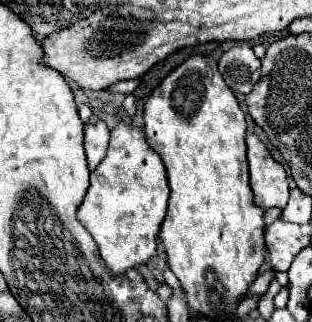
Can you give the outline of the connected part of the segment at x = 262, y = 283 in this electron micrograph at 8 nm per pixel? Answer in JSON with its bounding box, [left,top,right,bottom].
[246,269,276,297]

